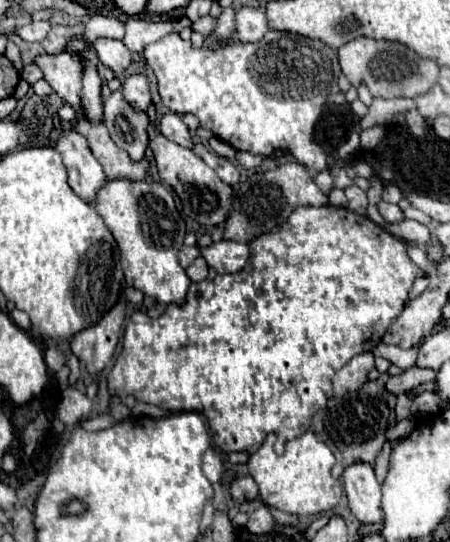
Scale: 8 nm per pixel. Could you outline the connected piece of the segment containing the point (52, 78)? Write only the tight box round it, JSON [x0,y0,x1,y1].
[35,51,83,109]

